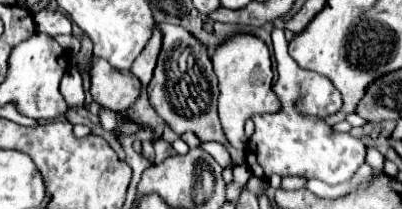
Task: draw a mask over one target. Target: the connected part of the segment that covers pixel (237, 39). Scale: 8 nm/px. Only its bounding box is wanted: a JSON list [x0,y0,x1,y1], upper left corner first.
[211,33,281,147]

